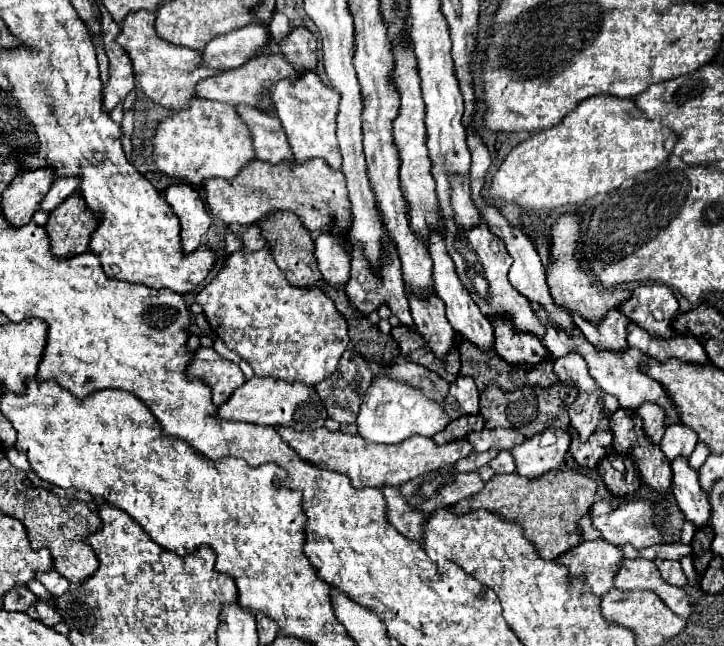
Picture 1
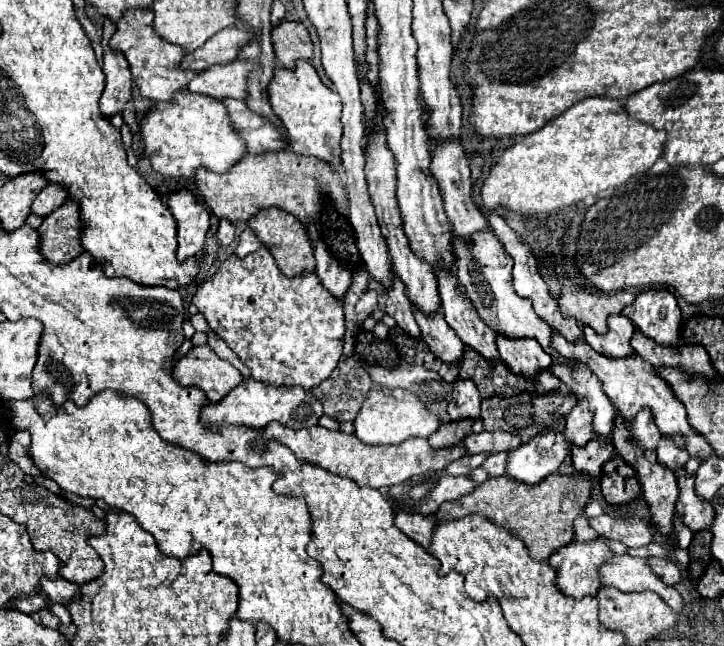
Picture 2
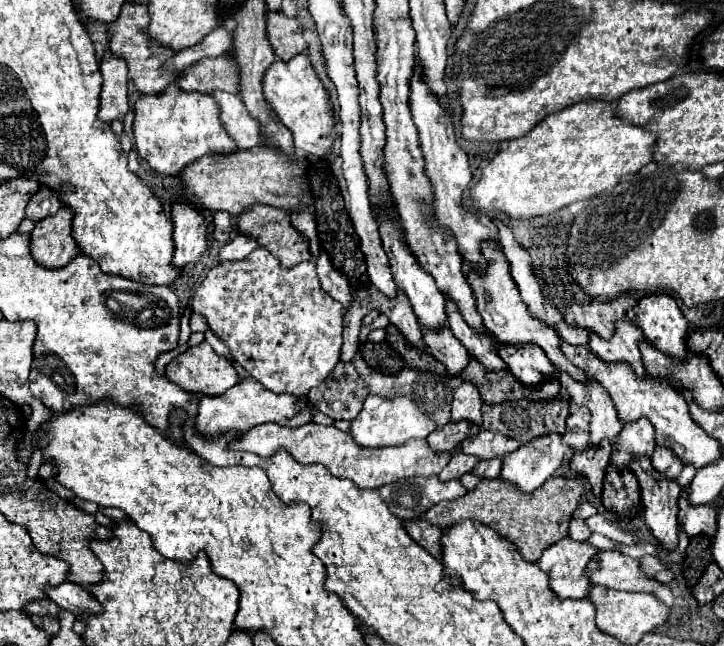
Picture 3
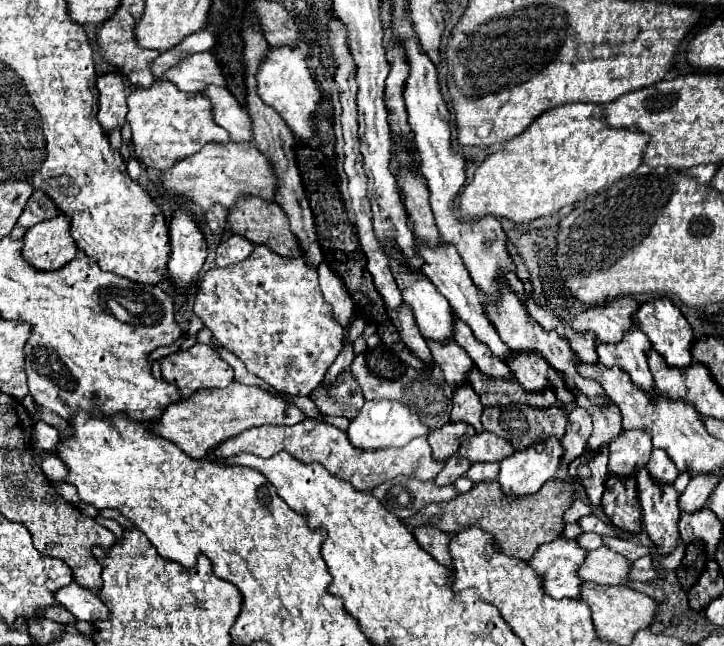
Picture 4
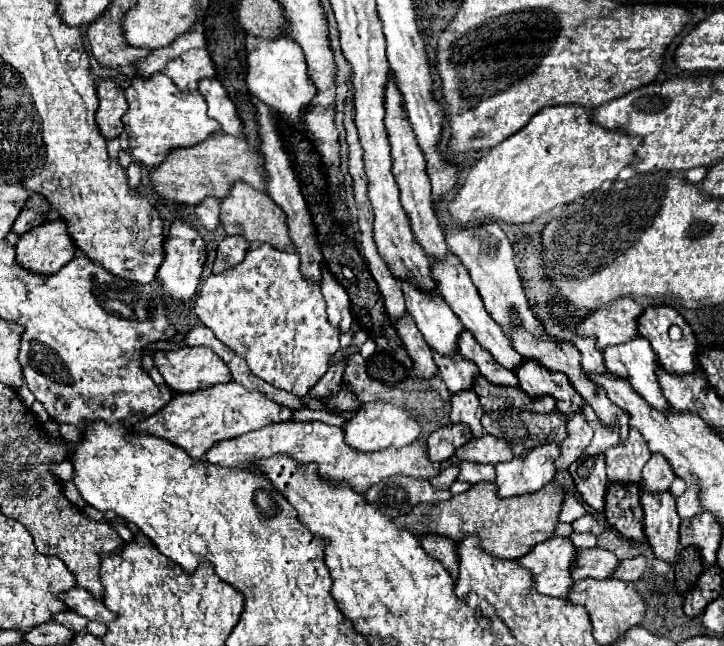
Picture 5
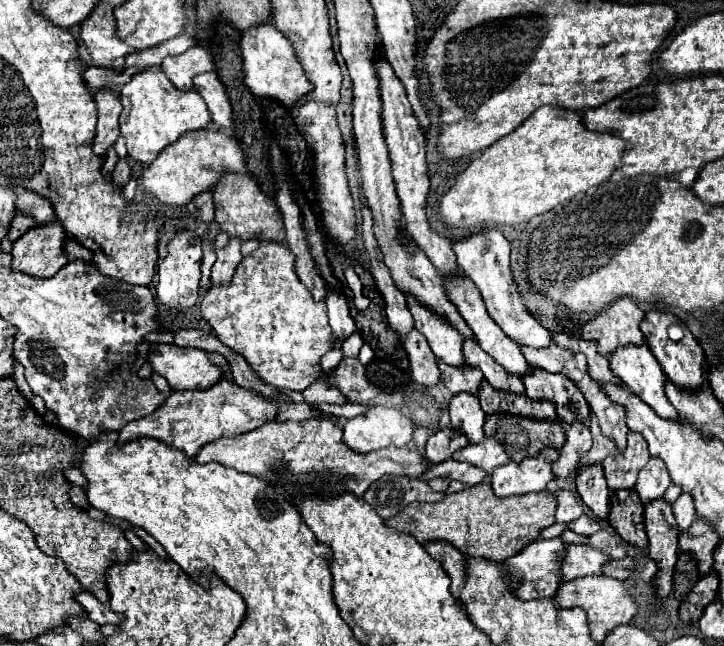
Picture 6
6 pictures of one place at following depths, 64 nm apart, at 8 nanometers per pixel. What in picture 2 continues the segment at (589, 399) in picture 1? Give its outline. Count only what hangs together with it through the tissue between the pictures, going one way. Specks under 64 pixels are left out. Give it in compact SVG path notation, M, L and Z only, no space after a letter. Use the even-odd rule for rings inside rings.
M578 400L578 404L566 416L564 436L568 438L568 442L578 444L578 446L586 446L586 442L594 436L592 434L592 420L594 420L594 412L588 408L588 402Z

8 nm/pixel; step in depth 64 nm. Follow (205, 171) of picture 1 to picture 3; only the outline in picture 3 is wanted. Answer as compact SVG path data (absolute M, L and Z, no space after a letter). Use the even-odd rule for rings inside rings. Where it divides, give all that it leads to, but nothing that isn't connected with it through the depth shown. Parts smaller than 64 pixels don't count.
M172 84L164 94L140 96L134 104L134 112L136 150L150 168L164 176L180 176L188 164L206 154L222 156L238 150L236 142L224 130L224 124L220 122L220 106L210 94L182 92Z

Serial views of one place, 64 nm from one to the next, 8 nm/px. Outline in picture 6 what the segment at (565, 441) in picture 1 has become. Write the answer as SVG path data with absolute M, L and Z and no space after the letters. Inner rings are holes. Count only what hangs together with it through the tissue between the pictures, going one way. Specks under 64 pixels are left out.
M542 448L538 456L498 466L492 474L492 488L496 496L506 498L514 494L530 494L544 490L548 482L554 480L552 464L556 458L558 458L556 448Z

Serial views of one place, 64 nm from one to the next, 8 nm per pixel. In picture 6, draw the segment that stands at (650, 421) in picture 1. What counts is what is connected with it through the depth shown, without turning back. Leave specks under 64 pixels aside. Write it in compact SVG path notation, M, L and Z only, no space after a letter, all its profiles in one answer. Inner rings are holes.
M628 432L626 450L610 454L602 462L610 492L616 492L620 488L632 488L636 484L638 472L648 460L650 460L650 454L644 438L638 432Z

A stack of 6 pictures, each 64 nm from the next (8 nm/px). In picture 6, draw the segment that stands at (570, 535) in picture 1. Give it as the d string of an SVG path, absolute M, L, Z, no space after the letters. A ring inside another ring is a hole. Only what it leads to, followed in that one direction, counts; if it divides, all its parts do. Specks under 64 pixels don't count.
M480 482L476 486L466 486L462 492L448 494L444 500L434 504L414 502L386 524L400 532L412 534L422 544L428 540L446 540L464 556L504 562L540 538L540 532L556 522L554 512L556 498L548 490L524 496L496 498L490 482Z

